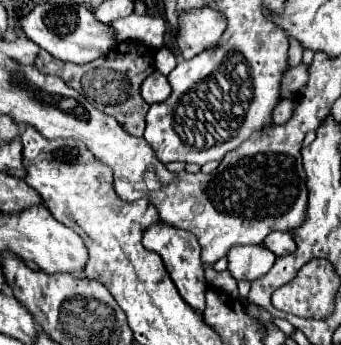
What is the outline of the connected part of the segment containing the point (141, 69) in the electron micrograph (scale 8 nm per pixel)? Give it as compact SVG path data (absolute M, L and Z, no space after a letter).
M118 43L112 49L112 53L114 53L112 57L98 57L98 59L94 59L90 63L84 63L84 65L44 57L42 67L44 67L44 73L52 73L52 75L58 73L64 79L66 85L76 89L84 97L88 97L88 101L96 109L100 109L102 113L114 117L122 125L122 129L126 129L126 133L130 133L132 137L142 137L144 117L148 113L148 105L140 97L140 85L154 71L152 69L154 59L140 57L136 53L134 43Z

